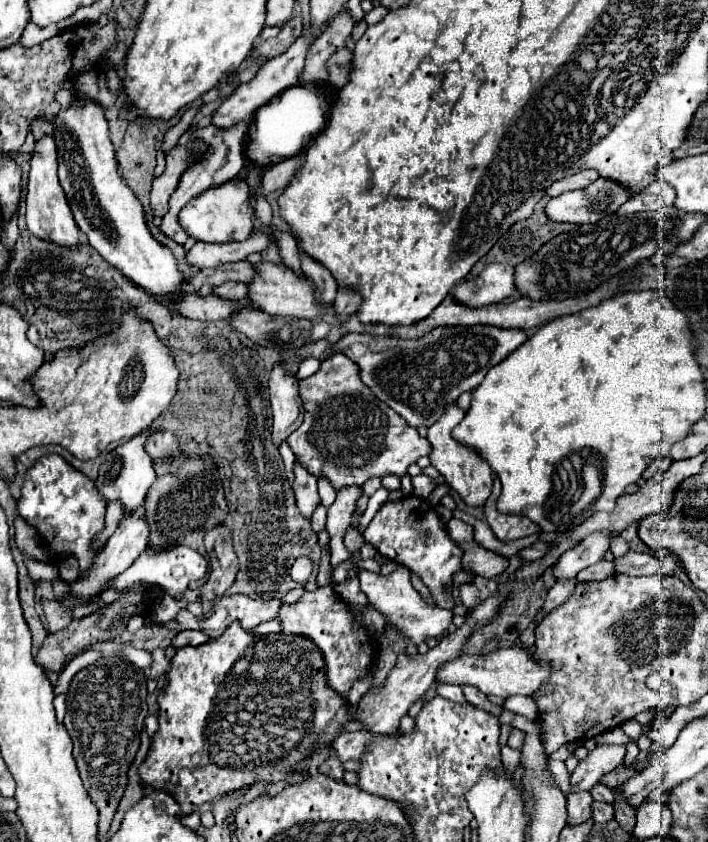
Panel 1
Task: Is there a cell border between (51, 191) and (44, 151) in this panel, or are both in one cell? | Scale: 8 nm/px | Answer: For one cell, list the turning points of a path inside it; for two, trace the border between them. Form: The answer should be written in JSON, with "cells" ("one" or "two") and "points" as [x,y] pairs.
{"cells":"one","points":[[48,171]]}

